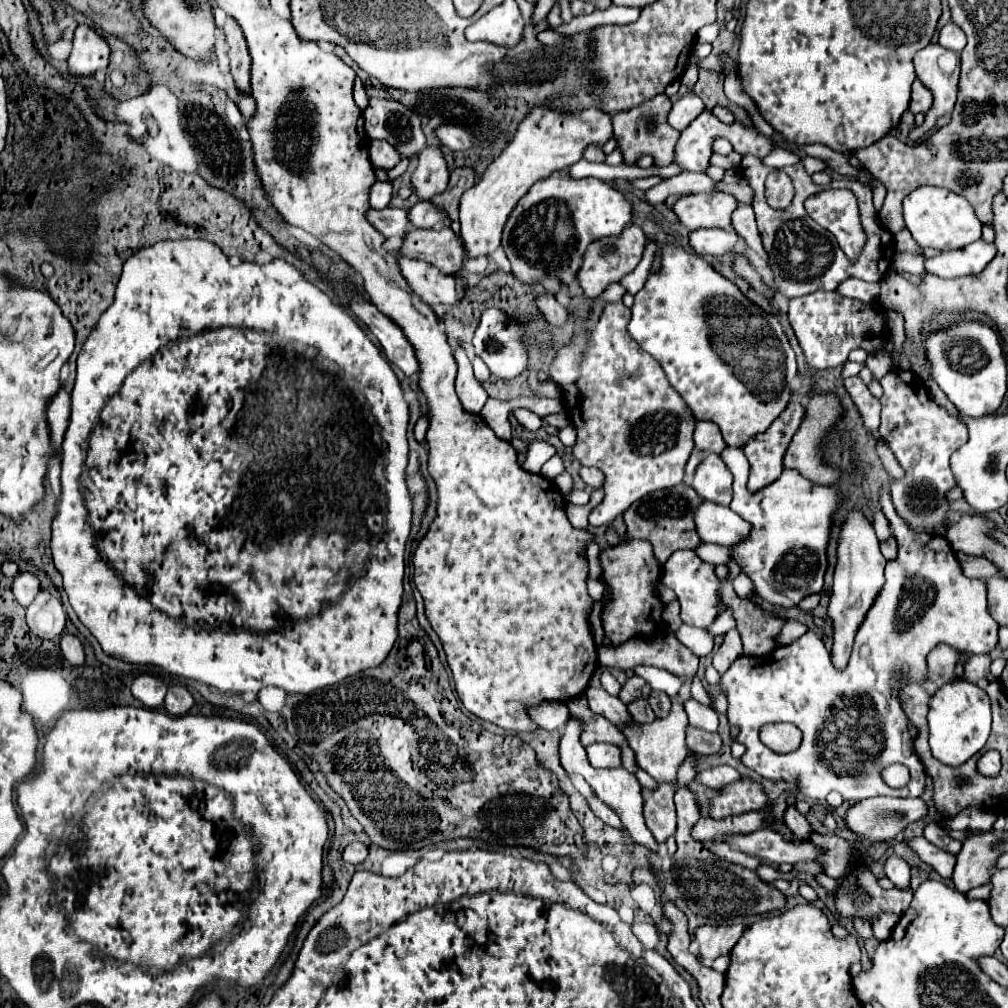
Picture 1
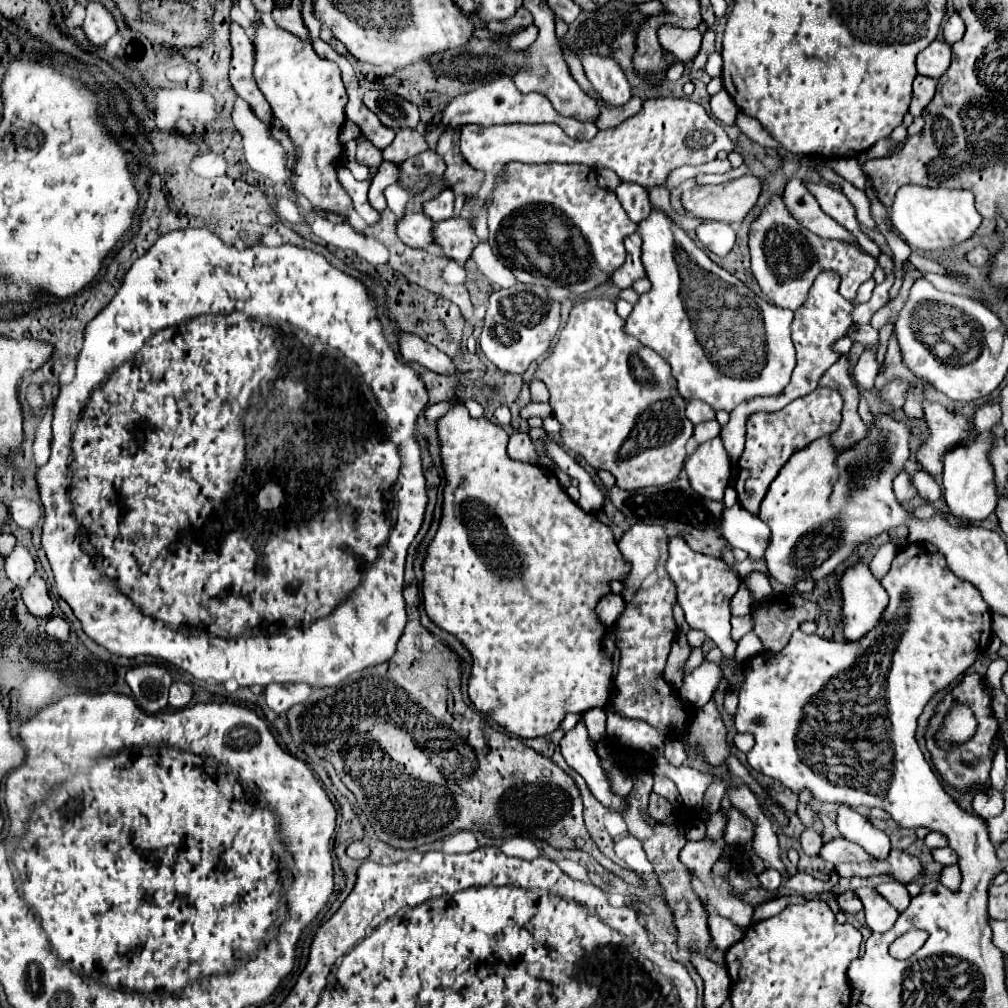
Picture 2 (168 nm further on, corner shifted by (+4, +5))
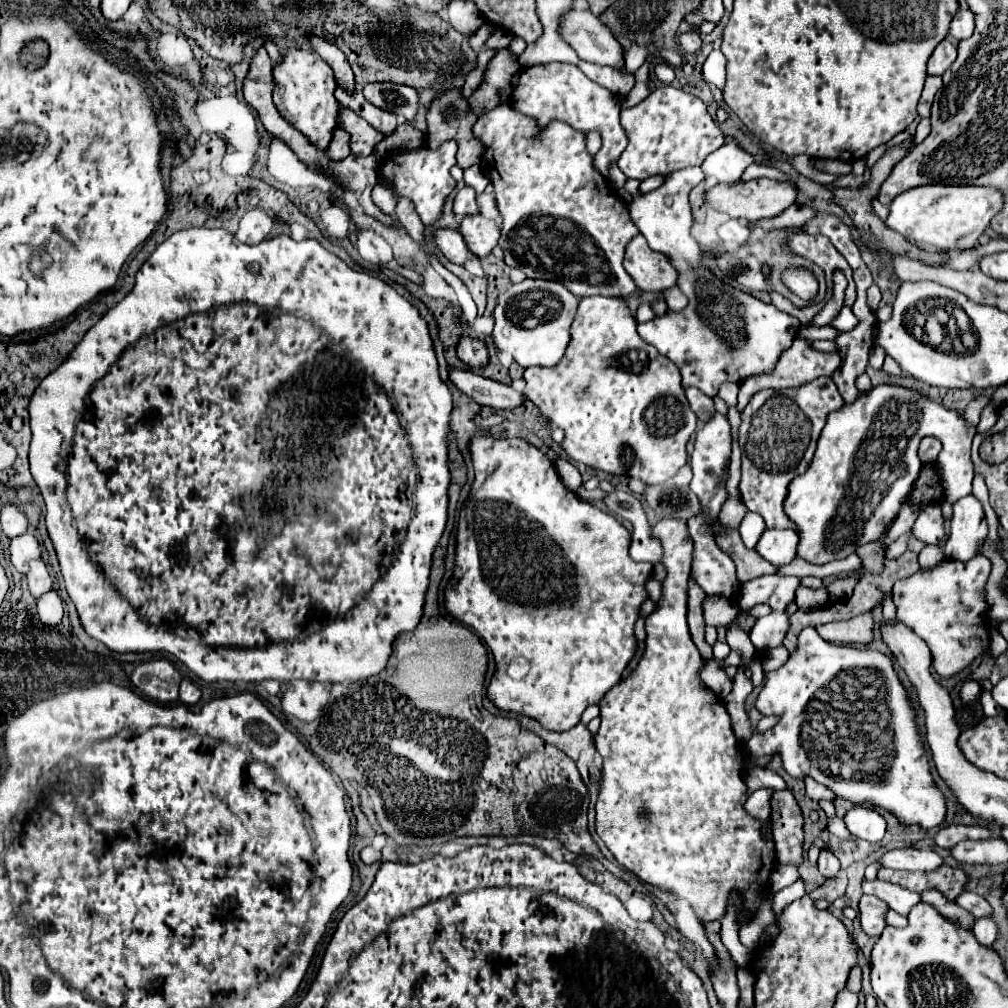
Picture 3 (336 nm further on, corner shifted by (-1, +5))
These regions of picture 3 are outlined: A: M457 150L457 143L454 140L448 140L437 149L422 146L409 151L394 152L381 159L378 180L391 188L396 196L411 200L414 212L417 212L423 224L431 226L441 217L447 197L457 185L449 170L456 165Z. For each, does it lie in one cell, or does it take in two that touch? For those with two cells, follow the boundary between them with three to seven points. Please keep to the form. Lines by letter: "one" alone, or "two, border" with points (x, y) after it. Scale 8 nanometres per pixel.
A: one

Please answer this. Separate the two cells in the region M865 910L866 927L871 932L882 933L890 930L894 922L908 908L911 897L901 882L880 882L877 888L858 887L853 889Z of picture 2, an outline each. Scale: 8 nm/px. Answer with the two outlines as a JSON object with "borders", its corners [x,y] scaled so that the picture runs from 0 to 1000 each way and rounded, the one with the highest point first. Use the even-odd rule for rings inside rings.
{"borders":[[[[892,874],[883,876],[873,875],[870,879],[870,883],[874,885],[874,888],[892,905],[896,905],[901,901],[904,890],[898,877],[894,877]]],[[[851,880],[846,882],[858,903],[859,920],[864,925],[875,926],[883,923],[893,905],[879,893],[867,880]]]]}

